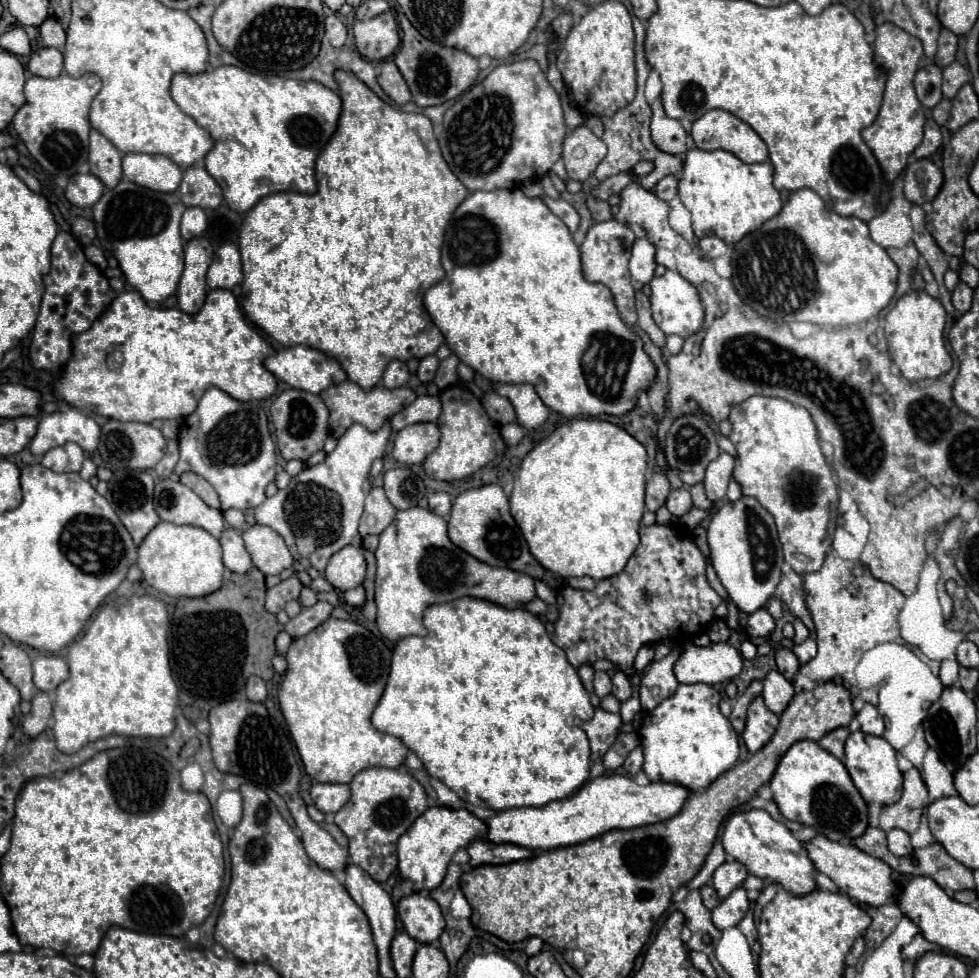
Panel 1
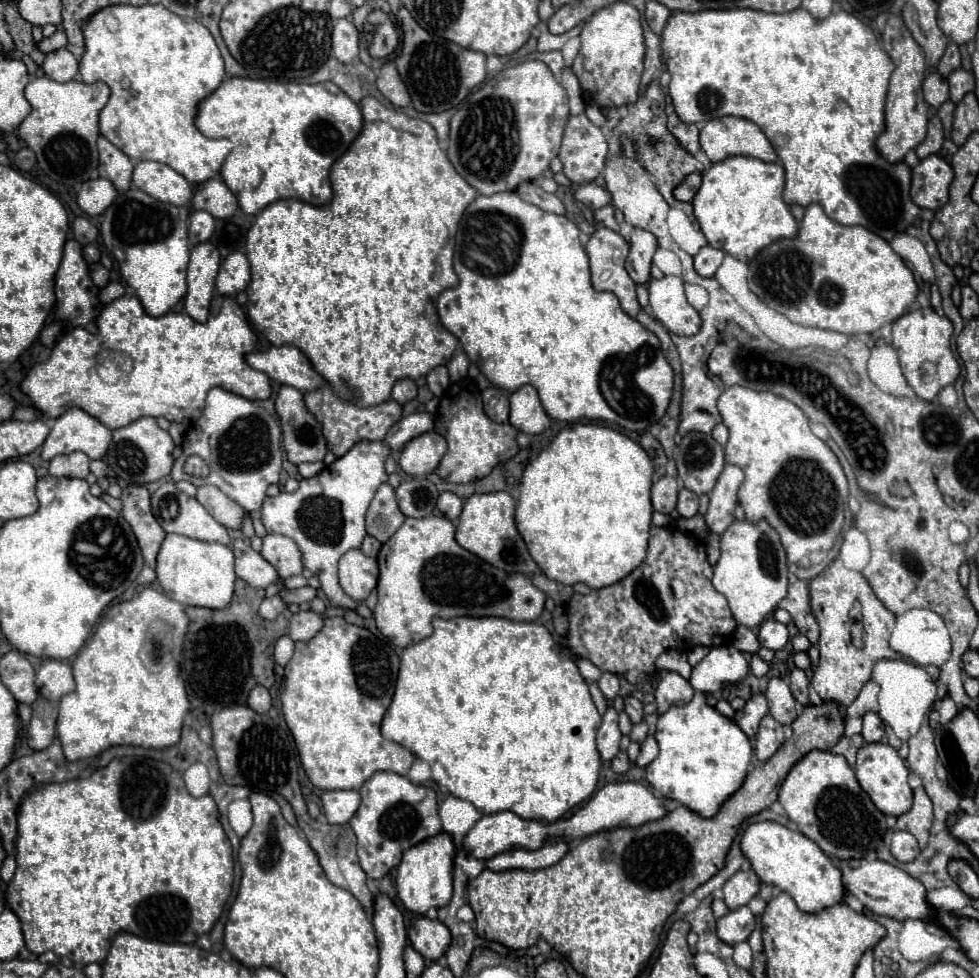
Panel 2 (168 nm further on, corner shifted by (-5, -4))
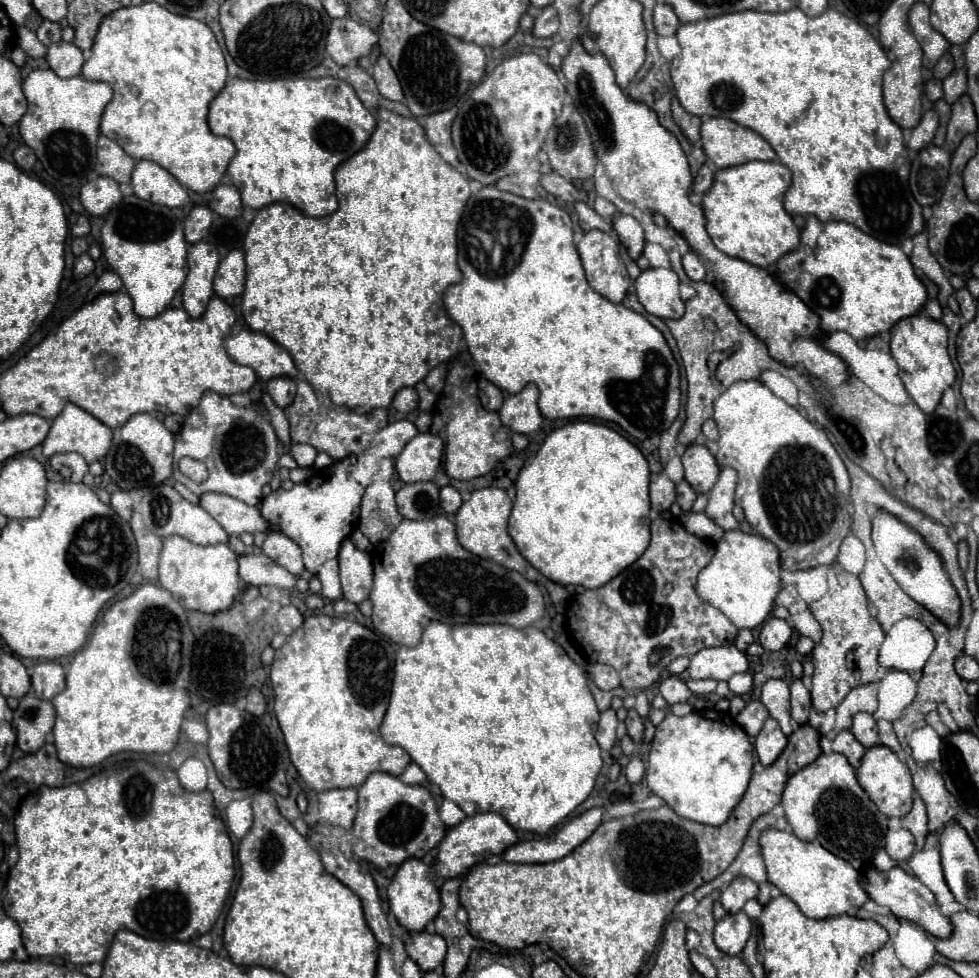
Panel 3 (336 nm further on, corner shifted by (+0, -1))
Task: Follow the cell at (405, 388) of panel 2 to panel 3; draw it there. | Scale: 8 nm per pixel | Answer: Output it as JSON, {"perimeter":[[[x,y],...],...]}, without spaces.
{"perimeter":[[[404,388],[400,390],[396,396],[394,396],[394,402],[392,406],[398,410],[398,412],[404,412],[404,414],[410,414],[414,410],[418,410],[418,394],[414,388]]]}

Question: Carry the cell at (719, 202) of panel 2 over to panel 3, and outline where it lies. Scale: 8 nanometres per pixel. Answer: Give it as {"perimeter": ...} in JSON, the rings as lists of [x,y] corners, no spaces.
{"perimeter":[[[746,162],[716,172],[714,186],[704,194],[706,230],[718,250],[754,266],[768,268],[800,244],[800,230],[784,210],[784,194],[792,172],[778,162]]]}

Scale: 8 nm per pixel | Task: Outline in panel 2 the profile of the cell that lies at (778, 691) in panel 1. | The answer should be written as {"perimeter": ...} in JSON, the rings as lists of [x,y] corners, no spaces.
{"perimeter":[[[773,677],[767,685],[765,697],[767,697],[767,703],[769,703],[769,713],[781,725],[787,725],[797,717],[797,701],[791,695],[791,689],[789,689],[785,679]]]}

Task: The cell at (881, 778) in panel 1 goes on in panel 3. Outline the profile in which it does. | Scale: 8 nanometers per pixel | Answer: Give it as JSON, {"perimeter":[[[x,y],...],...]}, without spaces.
{"perimeter":[[[882,744],[868,748],[864,758],[862,758],[862,766],[856,772],[856,778],[858,778],[860,786],[868,792],[868,796],[872,798],[872,802],[878,806],[878,810],[882,814],[904,818],[912,810],[914,786],[912,786],[910,770],[904,762],[898,760],[898,756],[890,748],[882,746]]]}

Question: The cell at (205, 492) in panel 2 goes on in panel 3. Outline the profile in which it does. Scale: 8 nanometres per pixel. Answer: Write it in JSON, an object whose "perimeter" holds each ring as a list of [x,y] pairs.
{"perimeter":[[[206,492],[200,496],[202,508],[218,520],[218,524],[232,536],[244,532],[270,532],[270,522],[260,514],[258,506],[248,506],[228,494]]]}

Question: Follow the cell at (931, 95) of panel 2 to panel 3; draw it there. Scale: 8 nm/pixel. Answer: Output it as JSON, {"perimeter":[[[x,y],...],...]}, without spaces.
{"perimeter":[[[930,80],[930,82],[926,82],[926,98],[928,100],[932,100],[932,102],[936,102],[936,100],[940,100],[942,98],[942,82],[940,80]]]}

